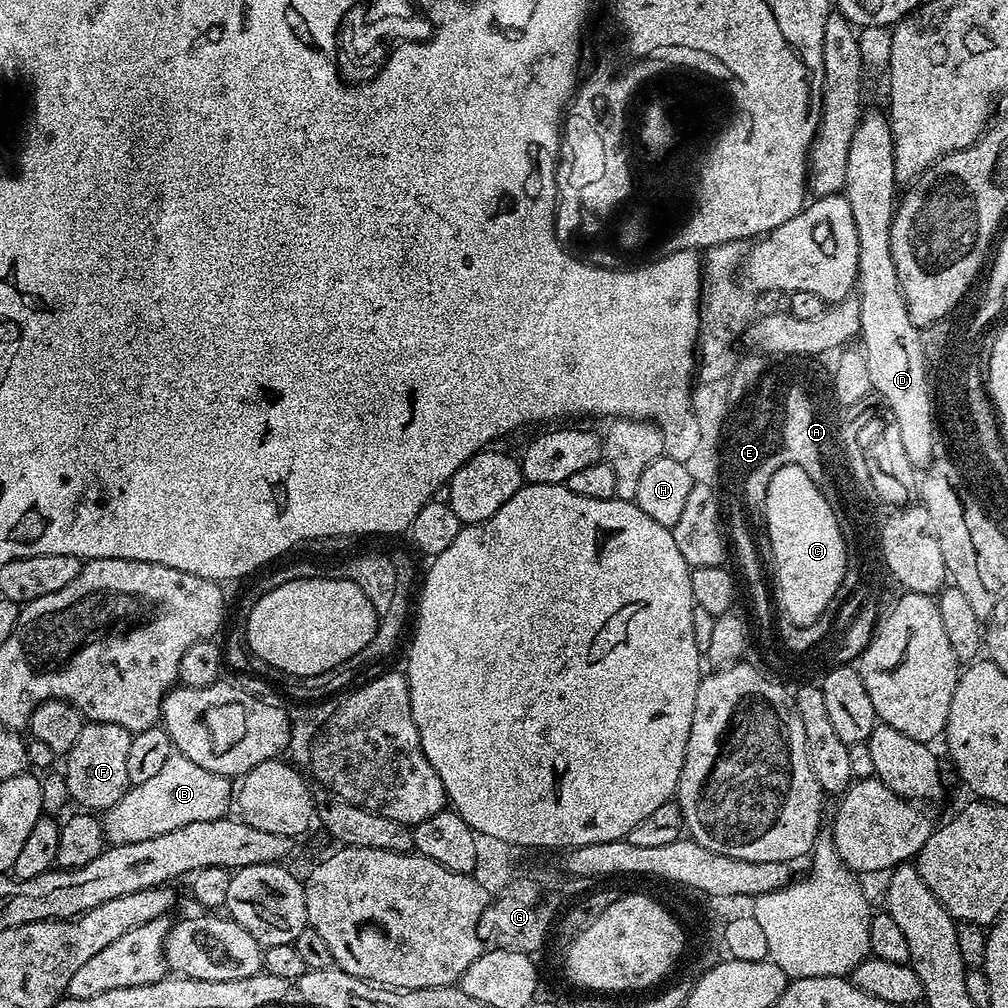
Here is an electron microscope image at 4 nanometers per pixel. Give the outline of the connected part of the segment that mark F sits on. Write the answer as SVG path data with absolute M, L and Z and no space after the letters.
M93 720L84 723L82 734L78 734L74 746L66 753L65 760L68 761L64 764L64 784L69 794L80 803L81 809L107 810L115 806L128 791L130 785L126 761L130 755L132 737L133 733L110 722Z

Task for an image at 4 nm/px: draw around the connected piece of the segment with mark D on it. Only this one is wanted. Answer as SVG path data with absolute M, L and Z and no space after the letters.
M865 111L861 115L854 130L854 142L850 142L843 195L848 197L858 230L859 339L864 340L862 351L869 366L870 382L875 395L880 395L888 403L887 411L896 419L898 426L902 426L902 430L904 422L929 424L934 417L924 409L931 389L922 332L908 313L890 250L890 230L898 203L898 185L894 174L892 131L883 111Z

